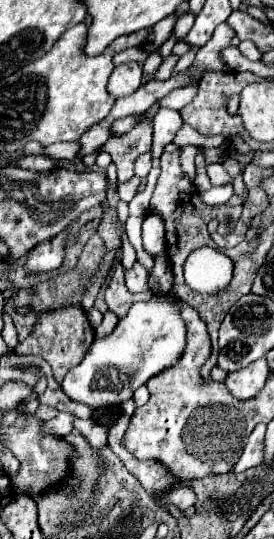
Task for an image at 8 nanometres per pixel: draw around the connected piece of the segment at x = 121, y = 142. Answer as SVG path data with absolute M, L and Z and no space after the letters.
M156 101L144 113L144 119L132 127L132 131L124 133L124 135L114 135L100 147L99 153L106 152L112 155L112 161L118 167L120 183L124 183L126 179L130 179L134 175L136 157L152 147L152 119L158 113L158 109L160 109L160 103Z

